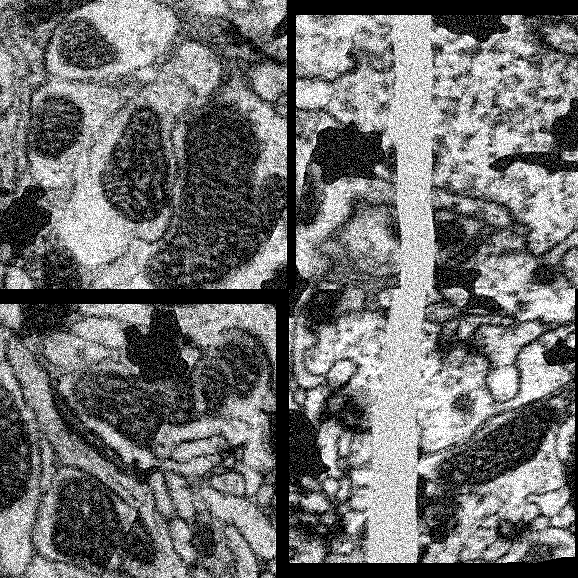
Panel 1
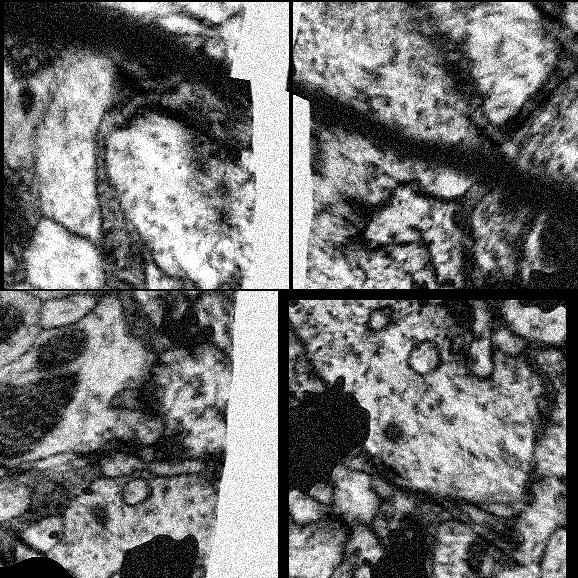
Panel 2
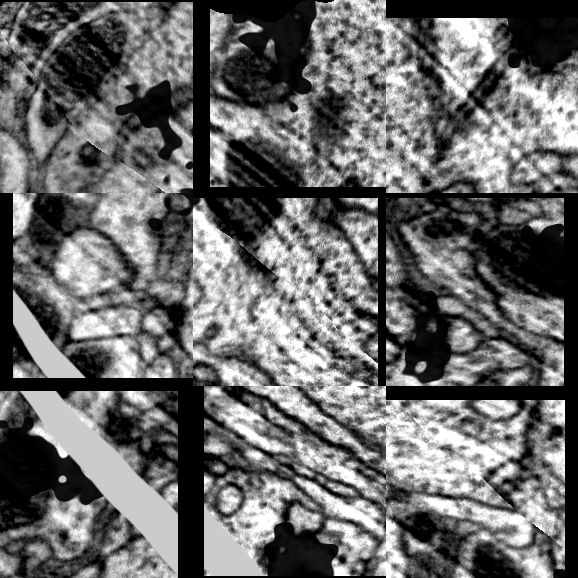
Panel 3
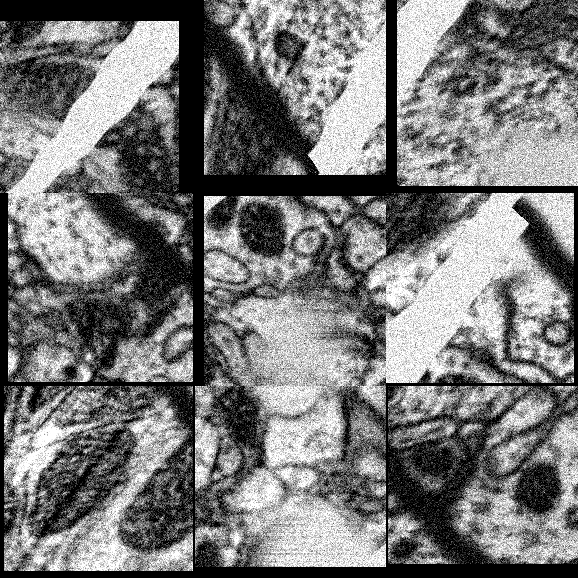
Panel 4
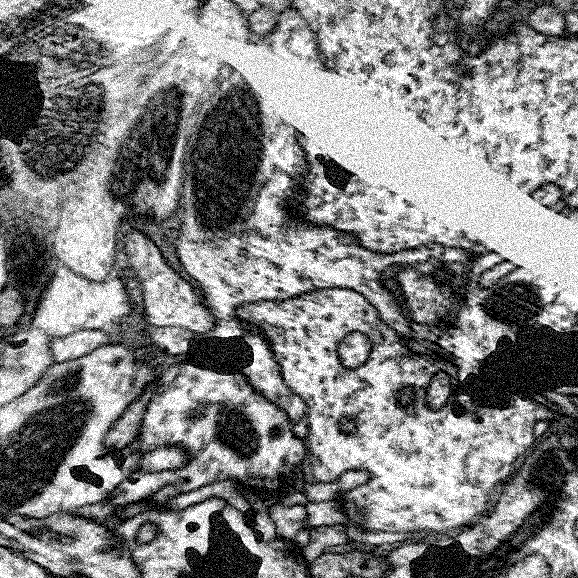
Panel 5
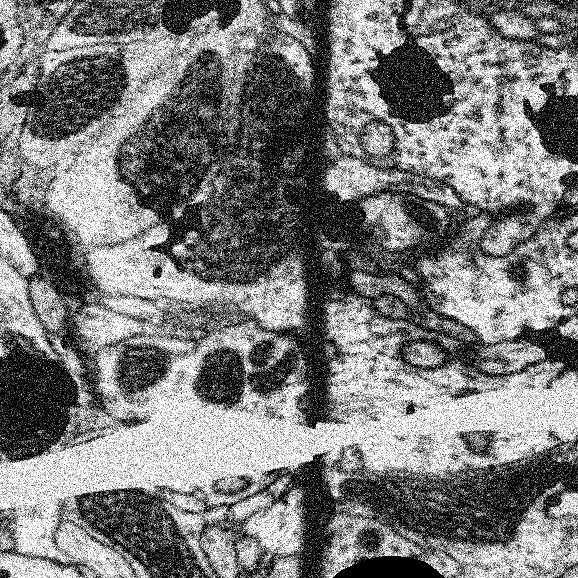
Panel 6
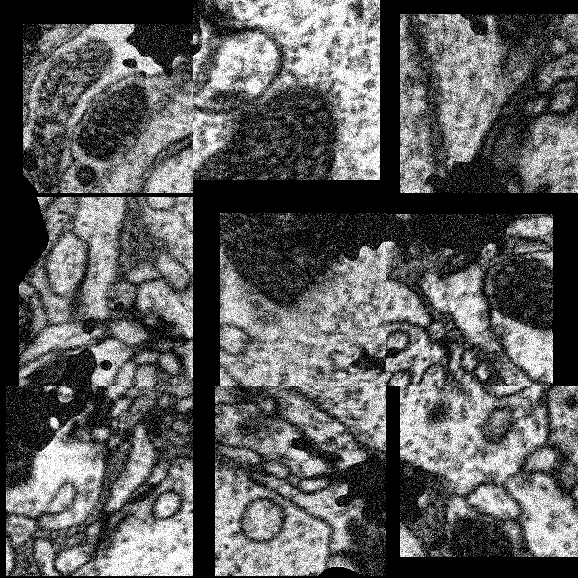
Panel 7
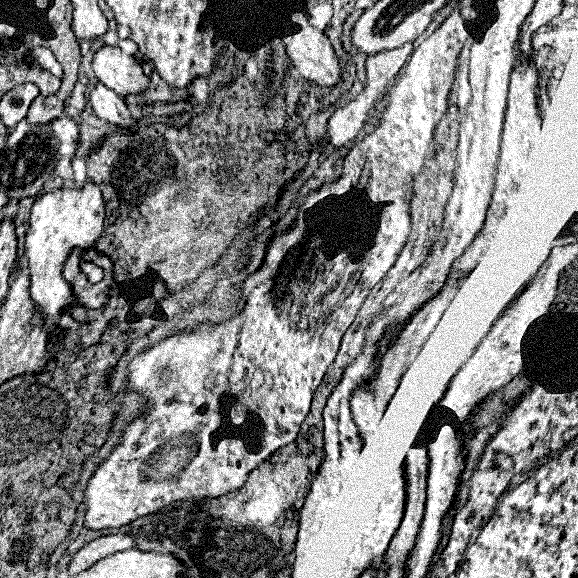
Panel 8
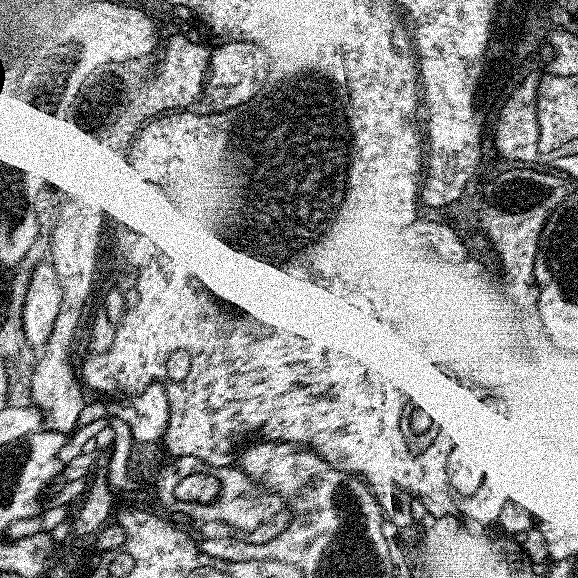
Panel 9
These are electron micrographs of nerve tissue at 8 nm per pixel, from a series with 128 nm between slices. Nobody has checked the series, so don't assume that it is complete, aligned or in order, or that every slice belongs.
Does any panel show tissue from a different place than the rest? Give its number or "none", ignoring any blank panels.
8

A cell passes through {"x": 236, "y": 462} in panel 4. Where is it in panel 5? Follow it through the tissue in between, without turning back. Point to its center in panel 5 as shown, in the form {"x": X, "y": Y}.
{"x": 10, "y": 307}

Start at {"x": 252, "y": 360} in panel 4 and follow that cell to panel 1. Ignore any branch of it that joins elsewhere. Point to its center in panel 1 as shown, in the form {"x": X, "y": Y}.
{"x": 181, "y": 494}

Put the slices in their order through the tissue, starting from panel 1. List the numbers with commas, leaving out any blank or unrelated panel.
1, 6, 4, 5, 2, 3, 7, 9

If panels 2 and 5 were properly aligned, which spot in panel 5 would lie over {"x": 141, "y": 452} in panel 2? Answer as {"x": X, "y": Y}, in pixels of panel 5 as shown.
{"x": 145, "y": 492}

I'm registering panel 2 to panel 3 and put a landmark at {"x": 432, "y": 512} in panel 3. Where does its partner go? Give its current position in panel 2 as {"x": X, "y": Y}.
{"x": 420, "y": 504}

